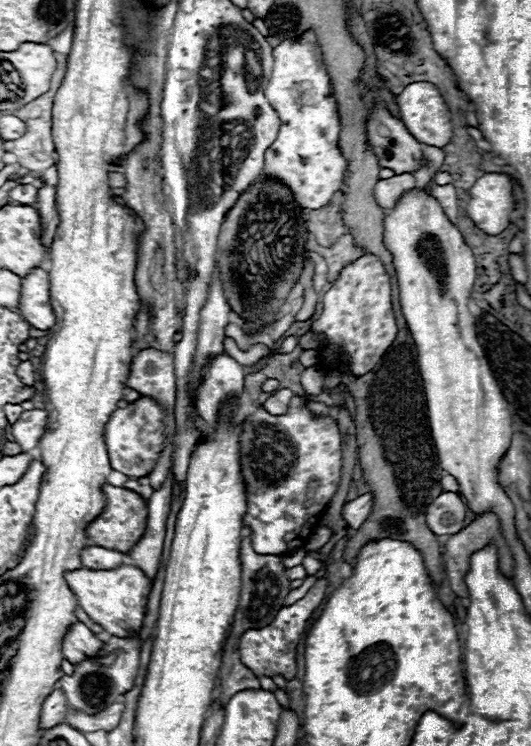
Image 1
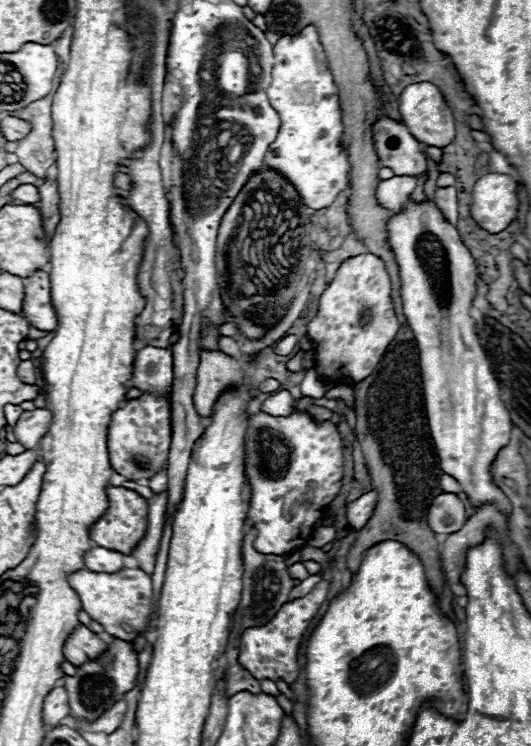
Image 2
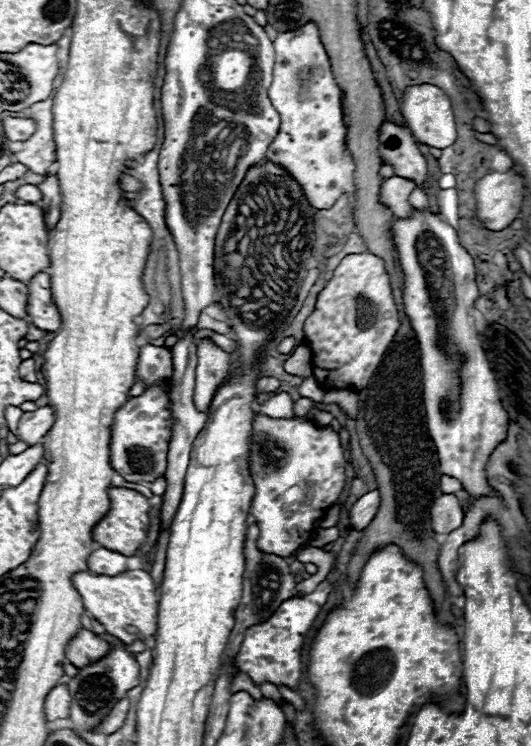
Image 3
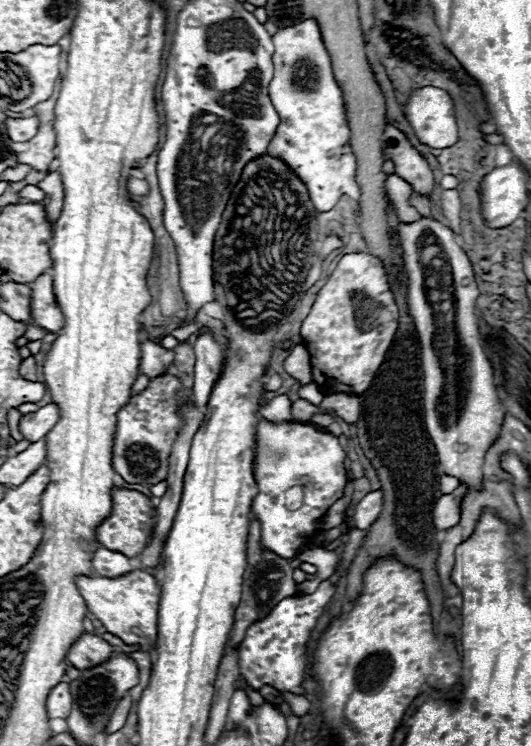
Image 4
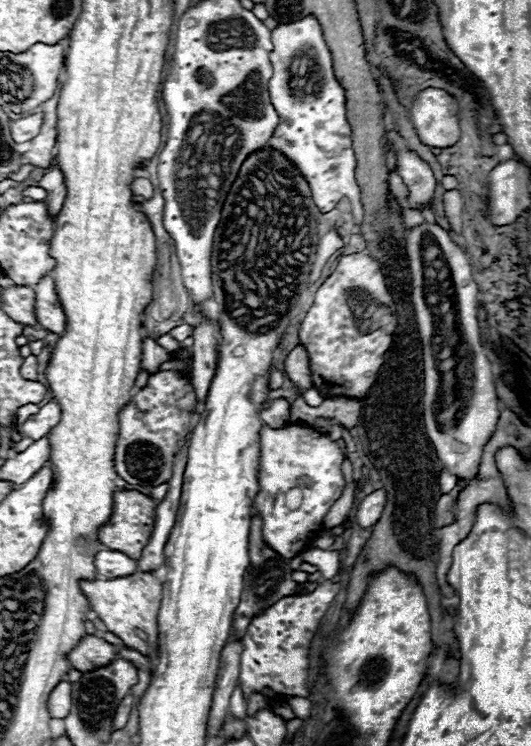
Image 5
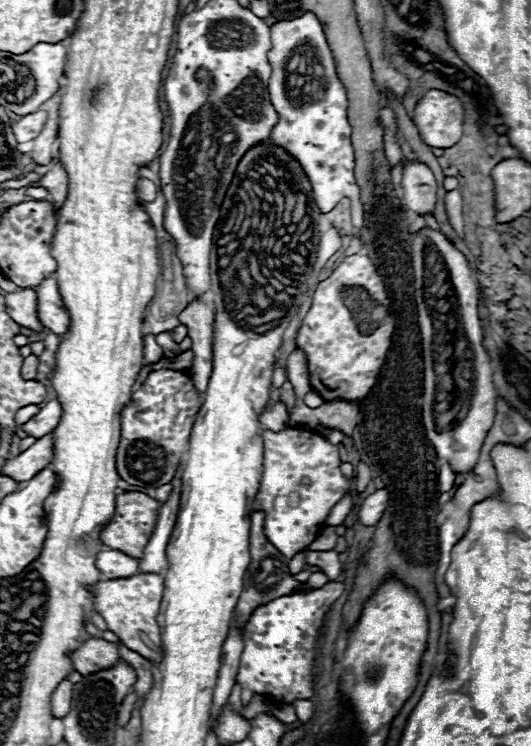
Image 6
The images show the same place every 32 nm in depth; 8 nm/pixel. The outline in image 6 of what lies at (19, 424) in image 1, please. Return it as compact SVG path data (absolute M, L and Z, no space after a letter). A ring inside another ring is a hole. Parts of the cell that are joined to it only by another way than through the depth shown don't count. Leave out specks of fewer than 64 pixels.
M50 400L48 404L44 404L44 406L40 408L40 412L38 412L36 416L32 416L32 418L22 426L22 430L24 430L28 436L34 436L34 438L46 436L46 434L50 434L50 432L58 426L60 418L62 418L62 406L60 406L60 402L58 402L58 400Z

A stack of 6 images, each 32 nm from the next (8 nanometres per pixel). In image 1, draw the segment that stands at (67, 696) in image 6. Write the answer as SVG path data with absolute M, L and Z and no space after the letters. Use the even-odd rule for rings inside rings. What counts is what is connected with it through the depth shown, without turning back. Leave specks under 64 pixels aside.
M54 690L42 704L40 710L40 728L48 730L54 724L60 724L66 714L66 696L62 690Z

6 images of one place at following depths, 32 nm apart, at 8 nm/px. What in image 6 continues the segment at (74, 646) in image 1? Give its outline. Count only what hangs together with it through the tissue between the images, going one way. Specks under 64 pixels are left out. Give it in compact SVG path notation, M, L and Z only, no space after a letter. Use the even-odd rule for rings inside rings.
M88 638L78 650L72 652L72 666L80 674L98 672L98 668L110 668L114 660L120 660L118 646L102 638Z

